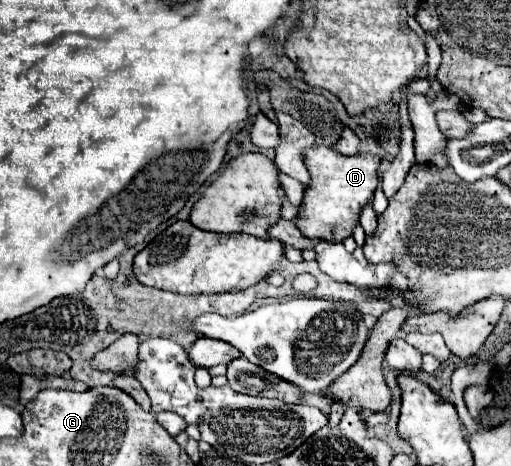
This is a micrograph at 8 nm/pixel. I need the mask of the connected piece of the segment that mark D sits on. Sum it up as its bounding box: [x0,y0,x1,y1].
[294,146,380,242]

